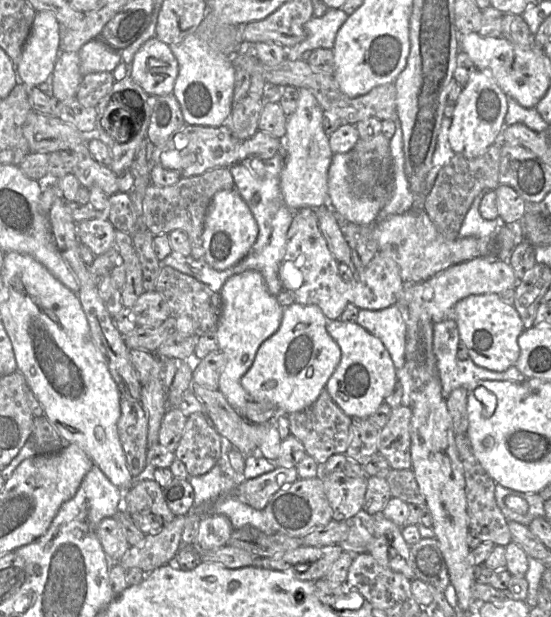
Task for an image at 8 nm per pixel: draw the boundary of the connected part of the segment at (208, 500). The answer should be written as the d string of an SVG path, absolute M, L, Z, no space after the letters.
M219 465L204 475L188 477L194 491L194 507L203 509L203 516L225 515L231 521L233 529L251 526L268 535L276 533L267 523L262 510L232 496L240 477L224 474Z

